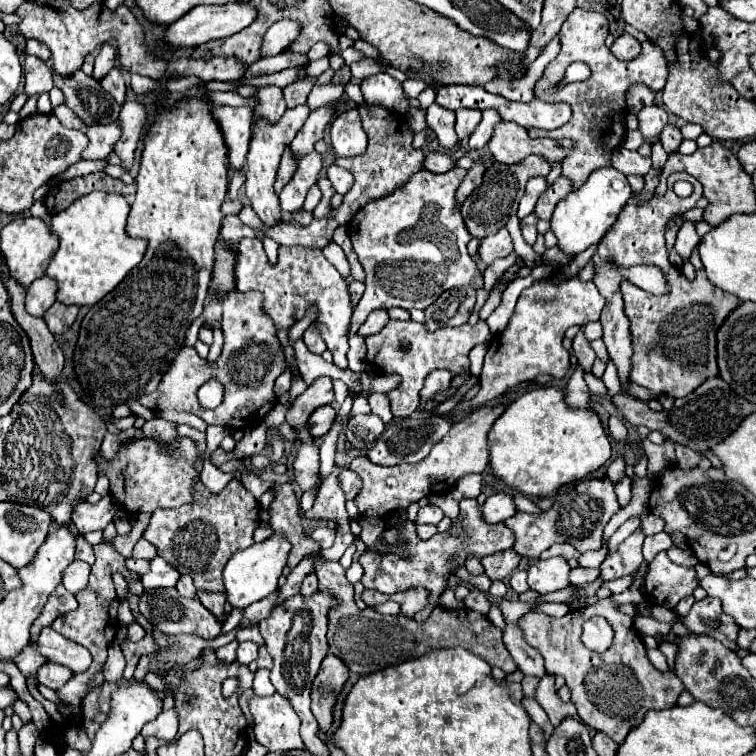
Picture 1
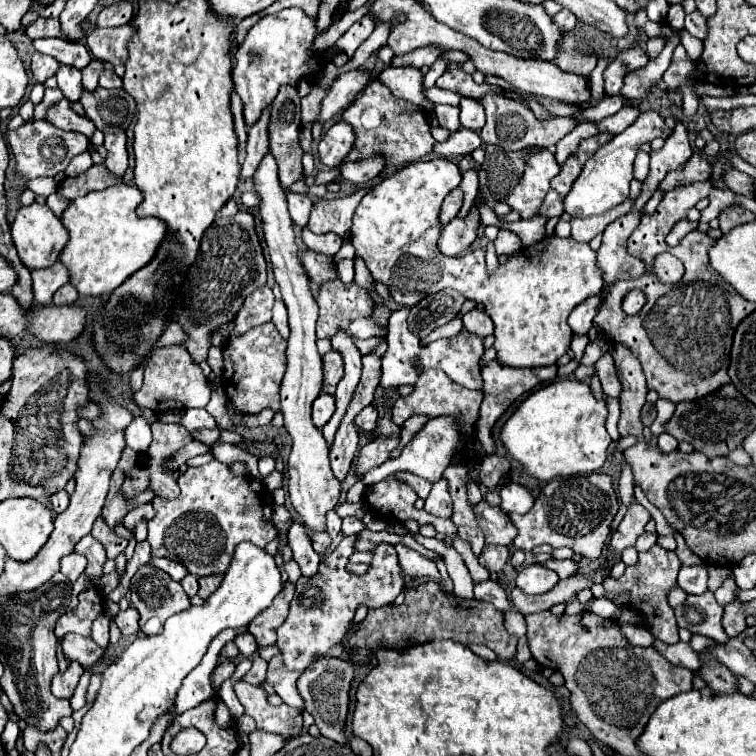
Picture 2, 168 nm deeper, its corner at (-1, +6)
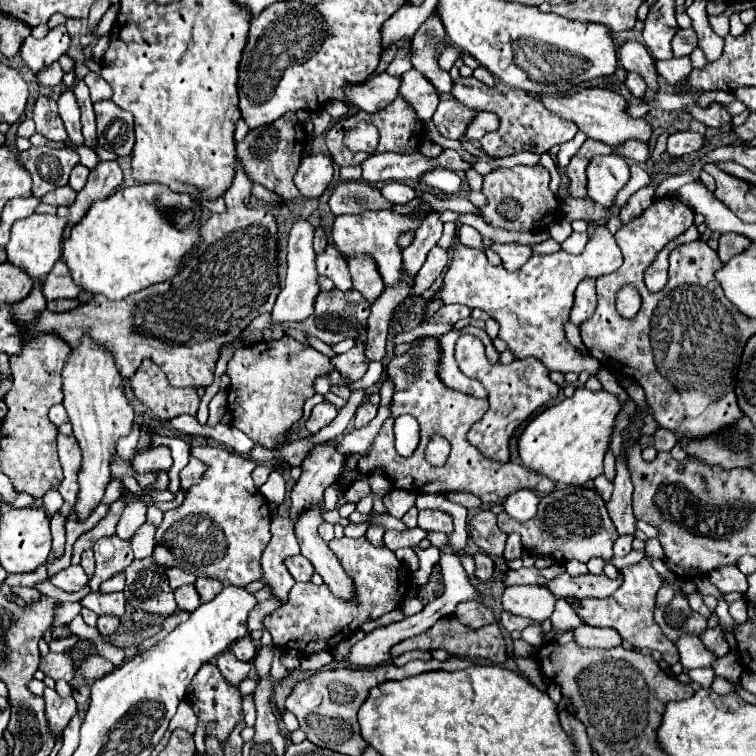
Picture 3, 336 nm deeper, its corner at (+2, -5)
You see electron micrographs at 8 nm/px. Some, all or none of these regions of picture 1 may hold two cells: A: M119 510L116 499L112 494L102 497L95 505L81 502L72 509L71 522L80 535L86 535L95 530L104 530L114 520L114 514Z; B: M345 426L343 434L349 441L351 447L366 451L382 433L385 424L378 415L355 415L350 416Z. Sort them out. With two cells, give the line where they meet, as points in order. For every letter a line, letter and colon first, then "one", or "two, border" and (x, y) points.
A: one
B: one

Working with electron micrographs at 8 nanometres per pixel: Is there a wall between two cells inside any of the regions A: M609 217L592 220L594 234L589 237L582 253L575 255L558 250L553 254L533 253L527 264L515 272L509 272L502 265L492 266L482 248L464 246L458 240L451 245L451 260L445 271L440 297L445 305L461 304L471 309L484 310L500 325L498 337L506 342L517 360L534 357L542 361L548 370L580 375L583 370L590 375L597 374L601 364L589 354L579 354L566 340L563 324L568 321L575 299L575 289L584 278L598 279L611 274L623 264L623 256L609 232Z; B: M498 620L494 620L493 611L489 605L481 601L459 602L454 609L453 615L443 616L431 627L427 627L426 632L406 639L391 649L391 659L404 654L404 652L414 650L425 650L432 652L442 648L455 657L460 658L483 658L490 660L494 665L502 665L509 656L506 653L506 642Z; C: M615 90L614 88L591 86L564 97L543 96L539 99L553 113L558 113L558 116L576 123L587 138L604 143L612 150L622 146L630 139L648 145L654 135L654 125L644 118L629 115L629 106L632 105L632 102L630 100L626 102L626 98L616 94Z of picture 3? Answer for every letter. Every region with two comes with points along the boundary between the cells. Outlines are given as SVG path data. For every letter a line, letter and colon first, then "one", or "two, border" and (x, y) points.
A: one
B: two, border (453, 614), (467, 627), (474, 629), (491, 623), (494, 620)
C: one

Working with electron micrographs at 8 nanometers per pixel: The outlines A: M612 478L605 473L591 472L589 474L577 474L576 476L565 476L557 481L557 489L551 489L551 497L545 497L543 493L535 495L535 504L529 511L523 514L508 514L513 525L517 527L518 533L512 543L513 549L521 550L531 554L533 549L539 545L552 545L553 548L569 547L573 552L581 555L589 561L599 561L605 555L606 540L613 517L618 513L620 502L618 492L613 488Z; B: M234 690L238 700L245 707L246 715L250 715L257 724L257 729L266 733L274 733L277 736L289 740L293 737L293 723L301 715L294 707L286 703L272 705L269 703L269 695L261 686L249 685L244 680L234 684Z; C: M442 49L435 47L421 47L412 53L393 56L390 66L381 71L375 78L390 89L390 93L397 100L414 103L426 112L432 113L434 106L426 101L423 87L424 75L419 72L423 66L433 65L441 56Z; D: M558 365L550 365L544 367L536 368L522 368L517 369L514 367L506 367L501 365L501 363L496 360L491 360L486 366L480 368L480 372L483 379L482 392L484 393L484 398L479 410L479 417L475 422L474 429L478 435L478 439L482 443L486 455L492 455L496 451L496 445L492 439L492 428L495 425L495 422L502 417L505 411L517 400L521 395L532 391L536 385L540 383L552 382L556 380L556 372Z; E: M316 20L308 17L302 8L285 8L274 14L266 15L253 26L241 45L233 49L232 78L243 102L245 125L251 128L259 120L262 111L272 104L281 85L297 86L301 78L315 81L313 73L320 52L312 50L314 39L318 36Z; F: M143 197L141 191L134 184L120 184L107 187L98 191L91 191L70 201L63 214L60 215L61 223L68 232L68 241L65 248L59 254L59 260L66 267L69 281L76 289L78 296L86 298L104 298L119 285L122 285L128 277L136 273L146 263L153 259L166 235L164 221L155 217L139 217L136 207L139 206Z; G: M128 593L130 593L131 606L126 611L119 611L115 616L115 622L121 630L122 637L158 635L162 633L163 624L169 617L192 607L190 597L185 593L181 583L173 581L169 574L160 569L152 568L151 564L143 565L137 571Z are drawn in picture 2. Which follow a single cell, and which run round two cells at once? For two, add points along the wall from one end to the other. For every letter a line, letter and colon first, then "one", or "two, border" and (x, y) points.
A: one
B: one
C: two, border (390, 66), (415, 66), (418, 69)
D: one
E: one
F: one
G: two, border (131, 606), (138, 613), (138, 624), (141, 634)

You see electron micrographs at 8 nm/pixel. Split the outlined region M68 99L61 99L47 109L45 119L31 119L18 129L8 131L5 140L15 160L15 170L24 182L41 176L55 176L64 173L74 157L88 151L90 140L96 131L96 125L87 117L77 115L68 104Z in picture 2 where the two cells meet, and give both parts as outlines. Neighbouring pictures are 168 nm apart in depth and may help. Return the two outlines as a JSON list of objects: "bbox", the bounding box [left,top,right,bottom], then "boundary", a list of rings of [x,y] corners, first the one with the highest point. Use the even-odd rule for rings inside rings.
[{"bbox":[47,99,96,139],"boundary":[[[61,99],[47,109],[47,121],[66,131],[76,131],[91,139],[96,131],[96,125],[87,117],[77,115],[68,104],[68,99]]]},{"bbox":[5,118,91,182],"boundary":[[[47,118],[24,122],[18,129],[8,131],[5,140],[15,160],[15,170],[24,182],[41,176],[55,176],[64,173],[74,157],[91,147],[86,135],[76,131],[66,131],[47,121]]]}]

